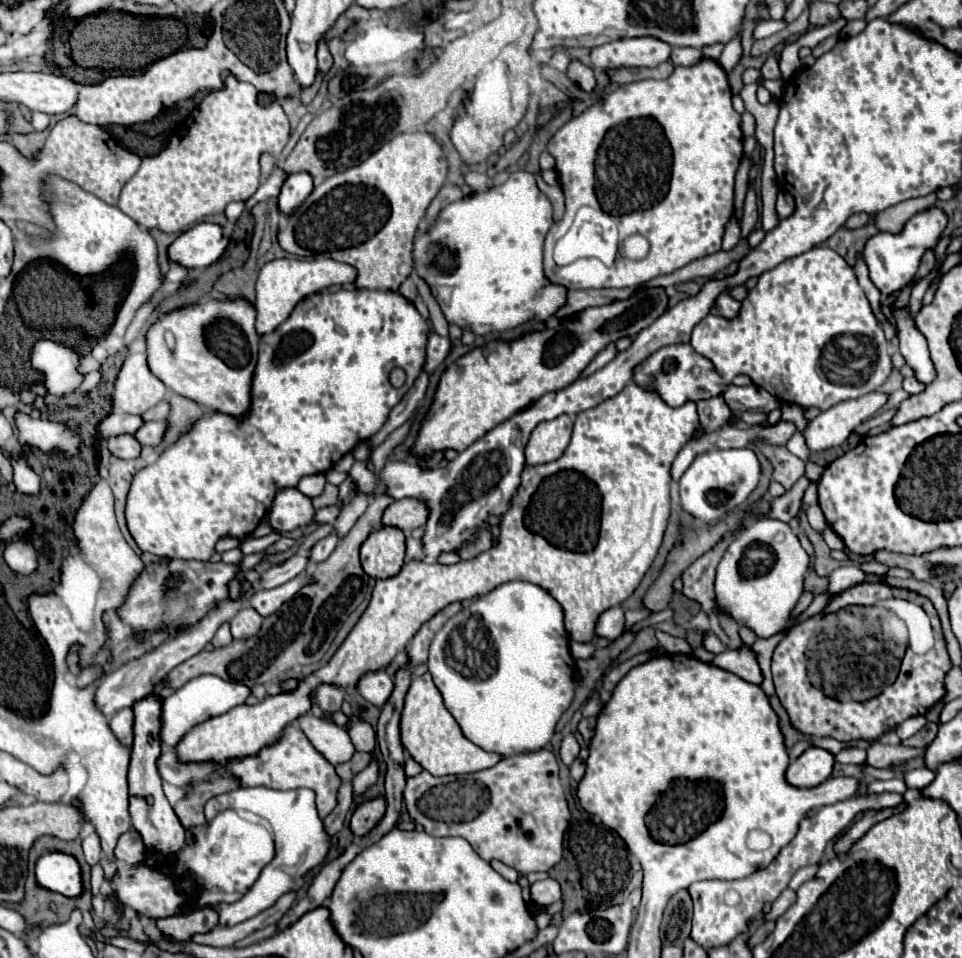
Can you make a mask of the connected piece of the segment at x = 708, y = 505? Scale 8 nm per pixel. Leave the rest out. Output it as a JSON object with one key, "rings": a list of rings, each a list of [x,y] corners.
{"rings":[[[711,449],[695,457],[679,479],[679,505],[691,517],[711,523],[739,507],[757,487],[761,475],[759,461],[751,449]]]}

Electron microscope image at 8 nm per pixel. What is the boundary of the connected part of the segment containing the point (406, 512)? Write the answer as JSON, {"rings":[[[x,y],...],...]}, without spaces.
{"rings":[[[401,499],[385,509],[381,517],[381,527],[399,527],[401,531],[413,531],[415,527],[421,527],[425,519],[427,507],[423,507],[419,499]]]}

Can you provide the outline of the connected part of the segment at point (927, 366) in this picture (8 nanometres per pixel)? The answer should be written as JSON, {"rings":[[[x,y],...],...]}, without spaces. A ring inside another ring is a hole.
{"rings":[[[891,305],[891,315],[895,319],[895,329],[897,329],[897,339],[899,339],[899,351],[907,359],[907,365],[915,371],[915,377],[921,383],[931,383],[935,379],[935,367],[929,359],[927,351],[927,339],[925,335],[917,329],[915,319],[909,311],[909,305],[905,307],[895,307]]]}

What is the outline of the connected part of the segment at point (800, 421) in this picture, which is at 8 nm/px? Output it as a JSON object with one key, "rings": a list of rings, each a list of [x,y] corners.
{"rings":[[[784,403],[781,410],[781,419],[795,423],[800,431],[807,427],[809,421],[804,417],[804,409],[799,405]]]}

